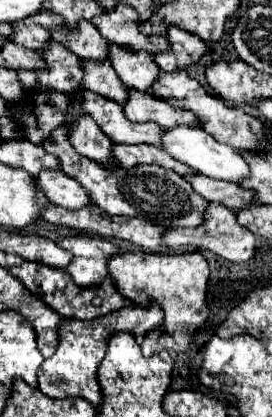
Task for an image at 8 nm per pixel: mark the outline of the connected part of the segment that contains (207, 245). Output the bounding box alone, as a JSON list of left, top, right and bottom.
[163,203,255,263]

